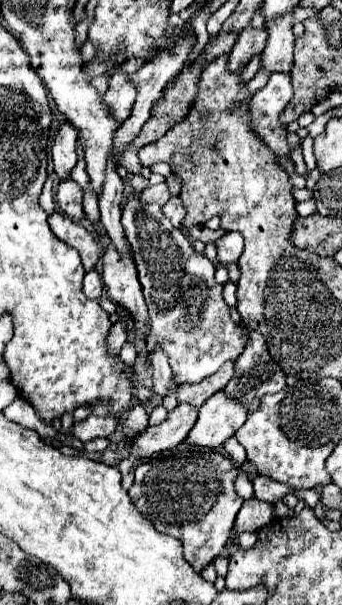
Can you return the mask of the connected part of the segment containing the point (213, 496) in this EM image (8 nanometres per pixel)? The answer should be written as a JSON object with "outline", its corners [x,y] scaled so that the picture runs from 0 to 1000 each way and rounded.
{"outline":[[[599,740],[523,744],[406,767],[395,774],[395,800],[377,807],[377,820],[465,879],[535,896],[541,926],[588,945],[594,936],[640,919],[670,893],[687,850],[711,833],[711,823],[687,813],[693,783],[699,777],[687,767],[640,747]]]}

